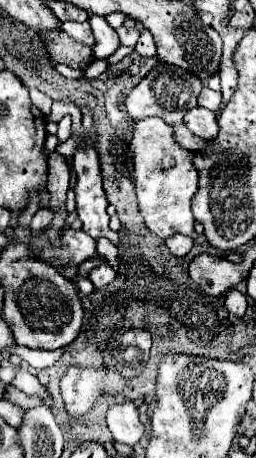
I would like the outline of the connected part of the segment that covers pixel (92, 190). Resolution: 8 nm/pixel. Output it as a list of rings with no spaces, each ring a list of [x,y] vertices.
[[[88,144],[80,146],[74,152],[72,166],[76,172],[76,210],[78,218],[82,220],[82,230],[90,234],[94,240],[108,238],[114,246],[120,246],[118,234],[110,230],[110,216],[106,212],[108,200],[102,190],[102,178],[100,178],[100,166],[98,166],[98,154],[94,146]]]

